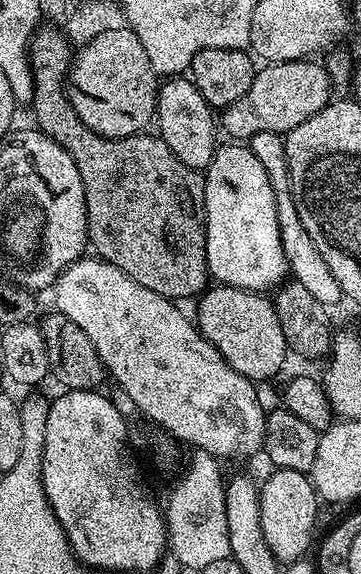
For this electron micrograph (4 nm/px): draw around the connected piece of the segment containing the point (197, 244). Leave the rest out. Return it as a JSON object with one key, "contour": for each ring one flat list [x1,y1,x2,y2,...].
{"contour":[[43,24,36,29,35,35,31,38,29,57,35,94,29,106,30,109,35,109,34,125,57,144,61,144,61,148,65,148,65,152,73,156,77,172,81,172,81,184,85,188,87,241,90,249,104,262,121,268,121,272,137,280,137,284,161,296,180,300,179,298,194,299,202,295,209,286,205,221,207,213,203,207,204,175,181,164,181,160,173,156,173,148,169,148,169,144,165,144,165,140,154,133,140,132,125,139,101,139,91,137,91,134,83,129,72,113,70,105,63,102,60,95,61,68,67,65,67,49,57,35,59,29,60,27,55,24]]}

